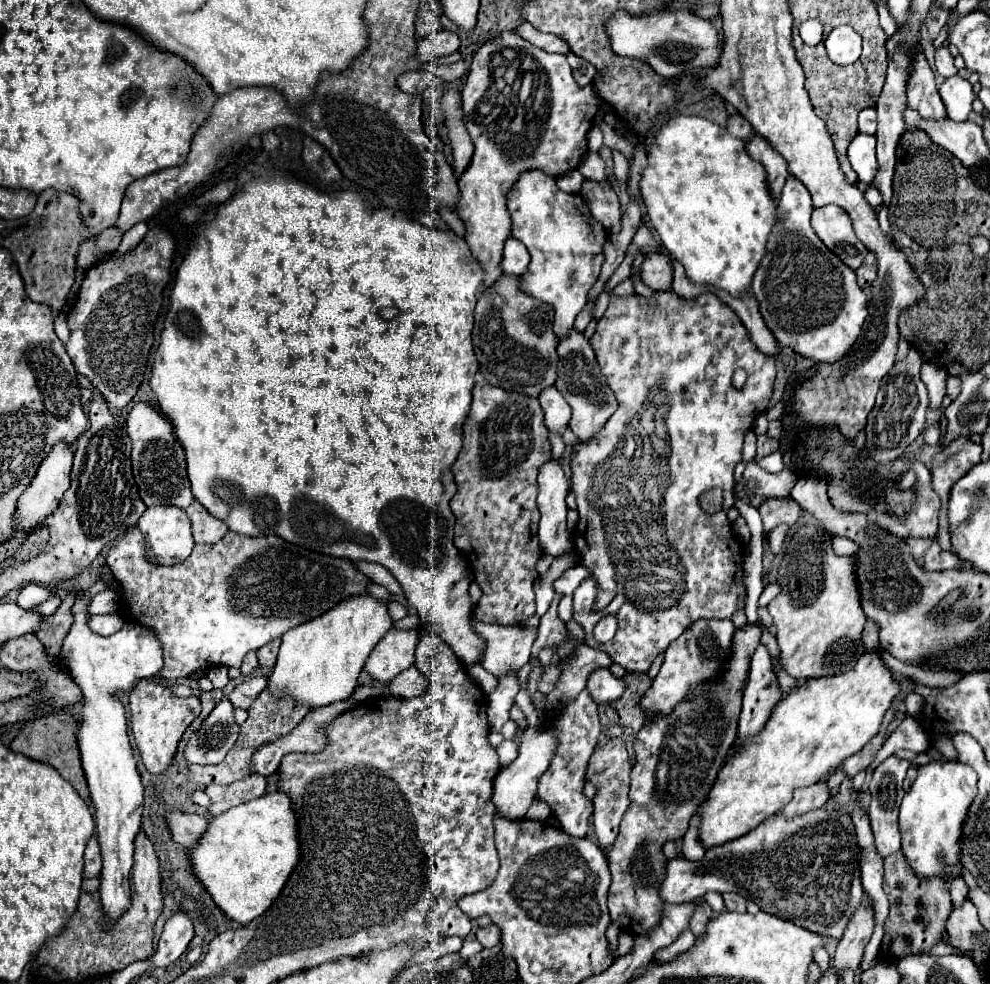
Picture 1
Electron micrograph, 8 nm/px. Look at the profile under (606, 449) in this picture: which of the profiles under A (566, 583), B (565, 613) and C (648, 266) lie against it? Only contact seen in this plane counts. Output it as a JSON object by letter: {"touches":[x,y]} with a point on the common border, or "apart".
{"A":{"touches":[585,579]},"B":{"touches":[573,606]},"C":{"touches":[663,290]}}

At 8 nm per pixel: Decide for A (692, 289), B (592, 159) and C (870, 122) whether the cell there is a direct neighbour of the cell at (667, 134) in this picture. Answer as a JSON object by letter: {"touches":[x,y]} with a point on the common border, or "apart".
{"A":{"touches":[690,279]},"B":"apart","C":"apart"}

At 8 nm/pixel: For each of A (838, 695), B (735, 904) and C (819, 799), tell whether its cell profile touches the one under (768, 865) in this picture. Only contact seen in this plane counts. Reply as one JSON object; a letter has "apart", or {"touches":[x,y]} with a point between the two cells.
{"A":{"touches":[747,833]},"B":{"touches":[736,893]},"C":{"touches":[800,814]}}

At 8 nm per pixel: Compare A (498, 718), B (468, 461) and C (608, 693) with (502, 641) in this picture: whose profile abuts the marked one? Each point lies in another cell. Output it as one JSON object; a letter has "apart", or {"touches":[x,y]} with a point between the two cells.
{"A":{"touches":[507,675]},"B":{"touches":[497,623]},"C":"apart"}

